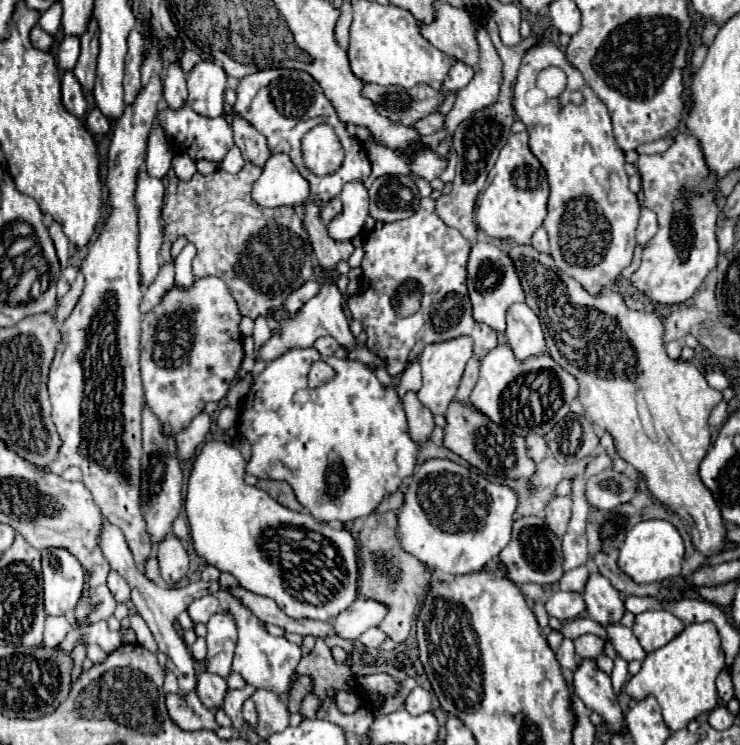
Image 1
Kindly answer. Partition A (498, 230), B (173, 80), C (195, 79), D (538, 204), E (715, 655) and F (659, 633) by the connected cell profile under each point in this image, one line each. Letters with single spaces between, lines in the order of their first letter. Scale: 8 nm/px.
A D
B
C
E
F

